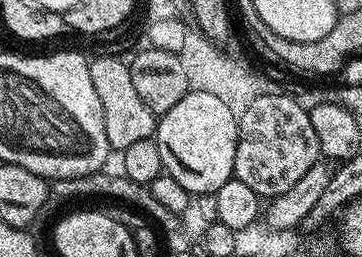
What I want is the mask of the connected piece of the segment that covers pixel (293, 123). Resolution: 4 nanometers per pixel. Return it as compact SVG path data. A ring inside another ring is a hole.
M261 93L238 120L234 178L244 181L261 197L283 195L320 160L320 142L313 130L311 114L294 96Z

